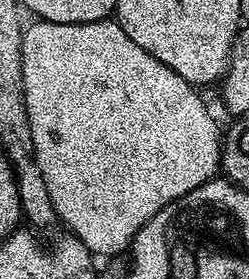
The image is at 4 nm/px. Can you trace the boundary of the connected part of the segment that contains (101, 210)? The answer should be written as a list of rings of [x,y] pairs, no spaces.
[[[106,18],[96,20],[95,22],[83,22],[82,24],[52,24],[50,20],[42,20],[33,22],[33,25],[26,27],[23,32],[23,86],[25,87],[25,101],[27,102],[27,114],[31,122],[31,138],[33,139],[33,149],[37,155],[37,165],[39,170],[43,170],[43,182],[47,182],[47,194],[51,194],[51,202],[57,211],[57,219],[63,225],[66,224],[68,231],[76,236],[78,240],[83,242],[83,246],[87,246],[94,257],[113,256],[116,252],[121,252],[130,247],[135,238],[135,234],[147,223],[151,218],[155,218],[155,214],[159,214],[159,210],[163,210],[163,206],[167,206],[171,202],[175,202],[179,198],[183,198],[183,194],[191,194],[191,190],[195,190],[199,186],[203,186],[209,180],[214,179],[218,175],[221,166],[221,145],[223,143],[222,129],[217,129],[217,120],[209,113],[209,108],[205,105],[205,100],[200,96],[198,89],[192,84],[188,84],[183,78],[179,78],[179,74],[175,74],[175,70],[171,70],[167,66],[163,66],[159,62],[159,58],[151,58],[151,54],[147,54],[147,50],[143,50],[143,46],[131,42],[131,38],[127,38],[127,34],[121,29],[121,25],[116,19]]]

